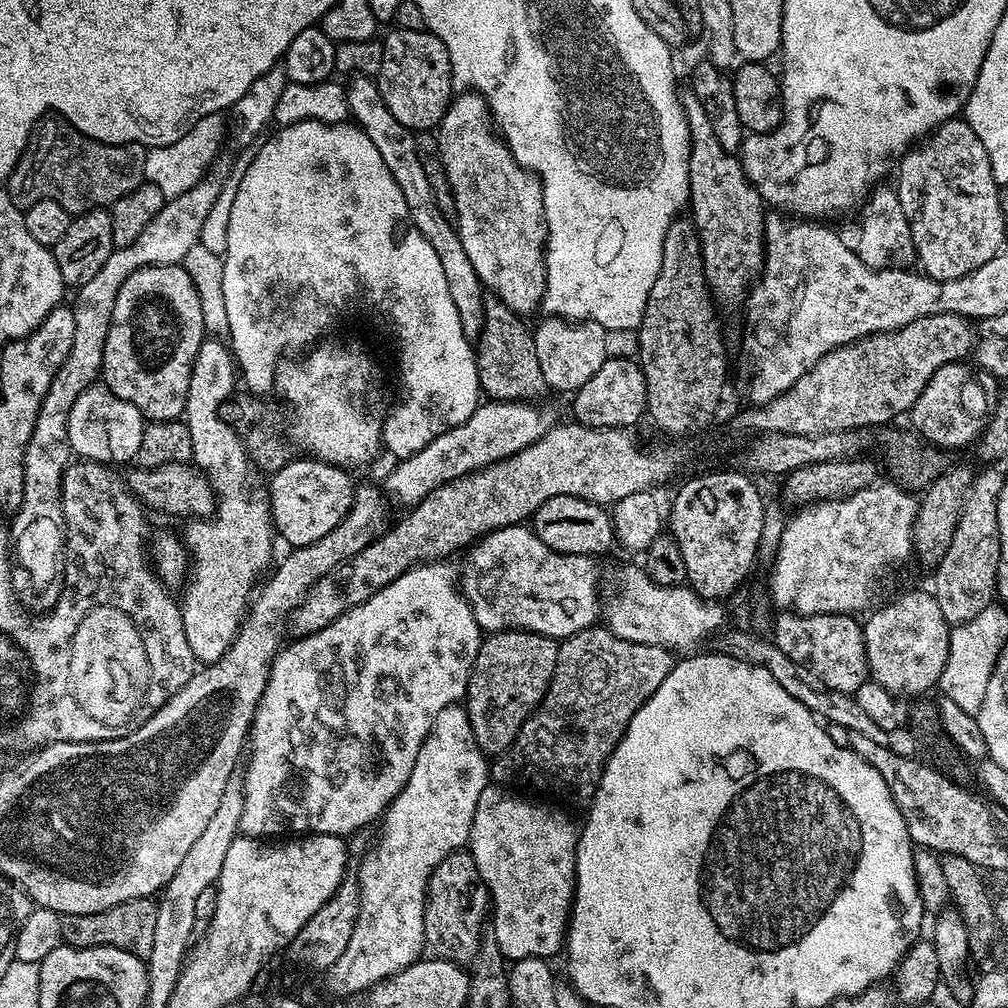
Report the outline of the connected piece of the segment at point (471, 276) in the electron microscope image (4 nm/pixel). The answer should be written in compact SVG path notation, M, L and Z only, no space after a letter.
M354 76L346 84L348 110L357 128L361 128L374 142L378 154L382 154L382 162L386 162L386 170L394 174L394 182L398 182L398 190L402 190L402 198L406 198L406 206L410 210L410 218L414 226L434 246L434 254L438 254L438 262L442 262L442 271L446 274L446 286L450 286L450 298L454 298L454 306L458 306L458 318L462 318L464 333L469 338L479 337L484 321L484 297L486 289L480 283L474 266L470 266L470 258L466 258L466 250L462 250L460 233L453 221L438 206L434 198L434 190L430 186L426 174L422 170L422 162L418 162L416 136L411 128L402 126L394 114L390 114L390 106L382 98L380 88L370 76Z

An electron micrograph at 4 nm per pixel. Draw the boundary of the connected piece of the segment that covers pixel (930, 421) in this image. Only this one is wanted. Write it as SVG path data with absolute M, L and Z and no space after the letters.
M964 362L944 365L922 390L917 402L908 413L908 419L919 437L940 450L962 448L973 444L983 435L984 428L999 400L1000 386L991 372L978 368L976 372Z

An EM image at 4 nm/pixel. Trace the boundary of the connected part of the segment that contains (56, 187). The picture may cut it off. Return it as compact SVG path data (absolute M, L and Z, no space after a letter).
M63 115L51 116L33 127L16 167L11 169L6 191L14 206L25 210L42 199L53 199L68 212L79 214L92 208L108 208L145 183L149 149L143 143L106 144L103 139L81 135L80 129Z

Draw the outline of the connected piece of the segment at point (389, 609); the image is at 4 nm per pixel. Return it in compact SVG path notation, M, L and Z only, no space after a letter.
M447 559L437 560L426 564L413 564L412 567L406 569L398 578L394 578L394 582L390 582L390 586L386 586L382 590L378 590L378 594L374 594L366 602L362 602L358 606L354 606L349 612L344 612L334 622L330 622L322 630L318 630L309 636L302 636L293 639L292 645L281 647L276 654L276 659L272 662L272 668L268 672L268 681L266 682L266 690L262 694L262 698L256 703L256 713L252 719L250 729L250 750L252 746L252 757L248 760L248 776L246 775L246 784L249 789L256 788L259 784L268 784L268 804L272 808L280 811L280 816L276 816L272 820L272 824L276 828L300 828L296 830L307 830L312 834L322 836L338 836L348 838L351 832L356 832L359 828L364 828L367 824L374 820L379 821L384 813L388 810L388 805L392 803L392 799L398 795L406 786L406 782L410 778L410 770L414 770L414 762L418 758L418 750L422 750L422 742L428 737L428 731L432 728L434 718L442 710L446 710L446 706L451 704L460 704L468 695L468 679L472 676L472 668L476 664L476 655L482 643L482 629L478 626L478 622L474 618L474 614L470 610L470 606L466 602L463 592L460 590L458 583L458 568L456 568Z

